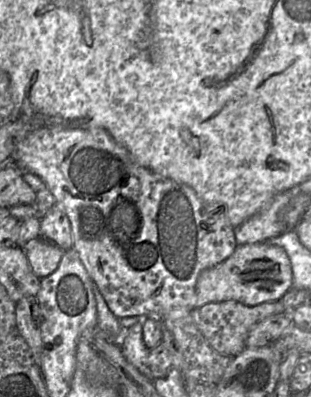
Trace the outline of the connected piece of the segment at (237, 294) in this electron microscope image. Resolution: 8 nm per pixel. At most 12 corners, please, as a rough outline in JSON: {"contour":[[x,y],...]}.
{"contour":[[271,242],[239,245],[200,273],[194,308],[277,301],[291,264]]}

